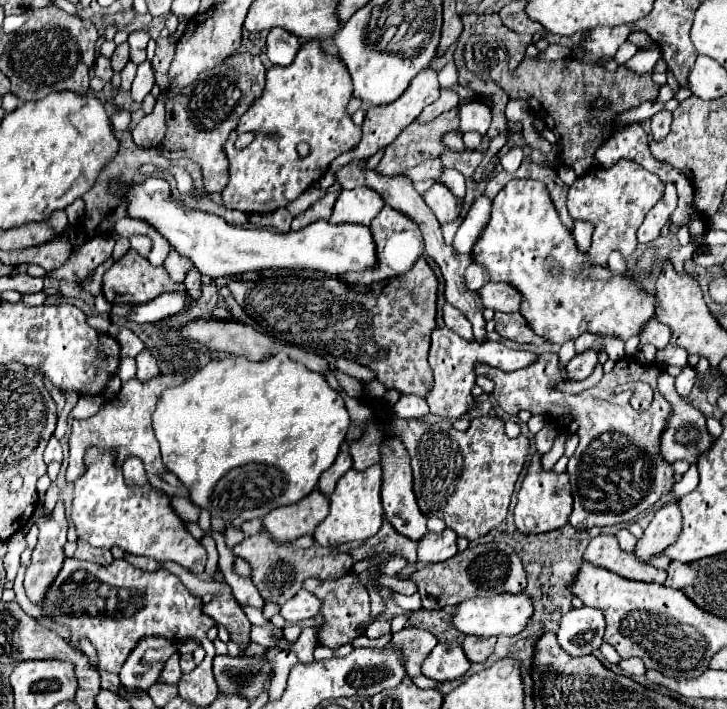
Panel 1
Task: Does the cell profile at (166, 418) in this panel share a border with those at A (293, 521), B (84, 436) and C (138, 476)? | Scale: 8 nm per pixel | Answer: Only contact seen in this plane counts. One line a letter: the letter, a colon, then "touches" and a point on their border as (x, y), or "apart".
A: touches (288, 504)
B: touches (152, 427)
C: apart

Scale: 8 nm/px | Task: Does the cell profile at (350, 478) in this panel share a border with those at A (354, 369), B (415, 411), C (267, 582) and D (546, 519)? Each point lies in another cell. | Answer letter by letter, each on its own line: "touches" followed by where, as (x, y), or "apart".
A: apart
B: apart
C: touches (325, 546)
D: apart

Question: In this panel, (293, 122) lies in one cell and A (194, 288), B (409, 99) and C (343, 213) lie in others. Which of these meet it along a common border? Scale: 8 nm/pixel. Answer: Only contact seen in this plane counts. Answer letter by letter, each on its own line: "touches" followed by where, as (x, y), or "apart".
A: apart
B: touches (347, 151)
C: apart

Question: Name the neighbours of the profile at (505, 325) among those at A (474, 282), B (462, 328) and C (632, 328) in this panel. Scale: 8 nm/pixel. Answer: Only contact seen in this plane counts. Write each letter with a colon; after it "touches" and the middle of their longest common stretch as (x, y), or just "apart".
A: apart
B: apart
C: touches (530, 327)

